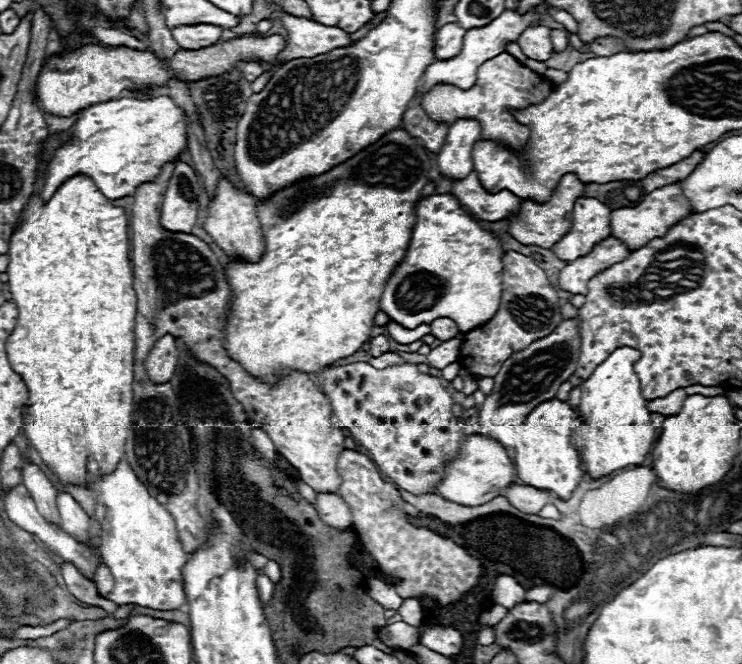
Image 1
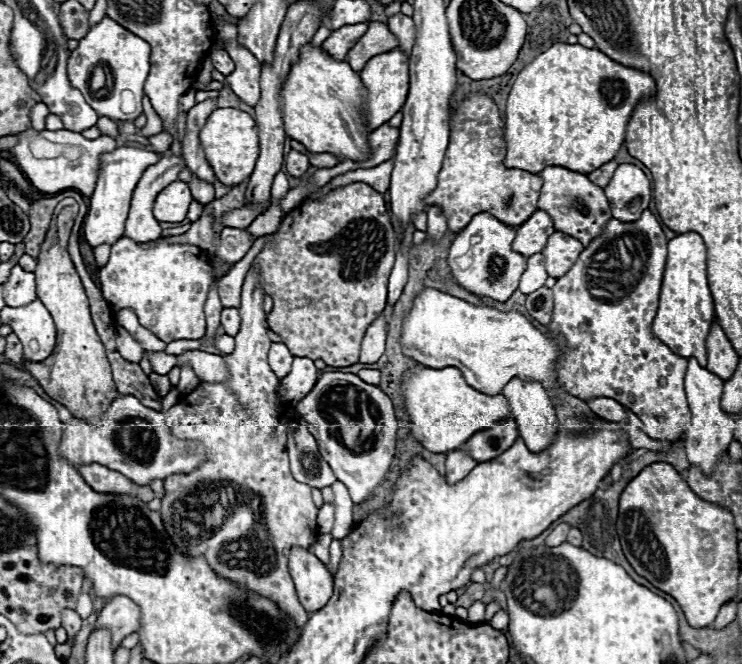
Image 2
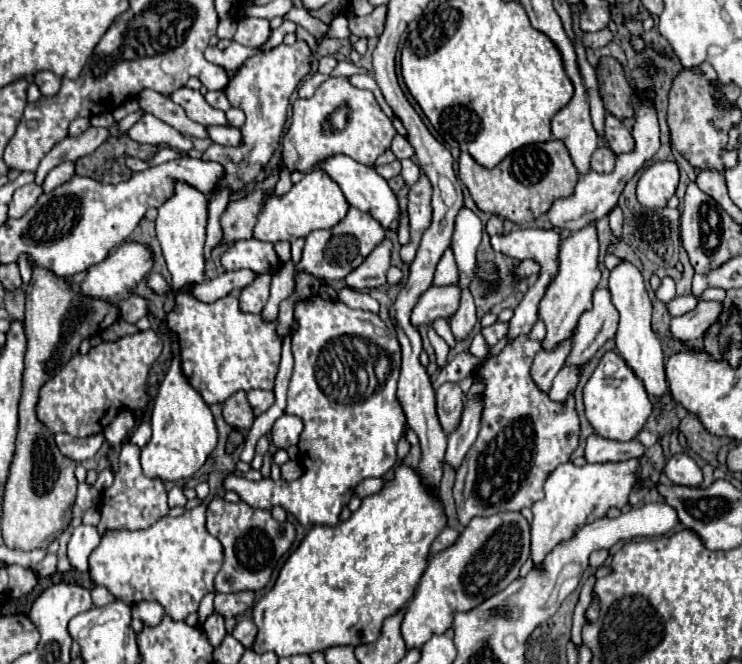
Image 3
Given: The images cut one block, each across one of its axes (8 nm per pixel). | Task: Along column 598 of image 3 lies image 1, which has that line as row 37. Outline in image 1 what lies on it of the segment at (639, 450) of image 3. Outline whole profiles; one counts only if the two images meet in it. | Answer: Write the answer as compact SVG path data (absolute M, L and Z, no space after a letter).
M454 22L444 24L444 26L436 32L436 50L434 50L434 56L436 56L436 58L454 58L456 54L460 54L464 32L466 32L466 30L460 28L460 26L454 24Z

